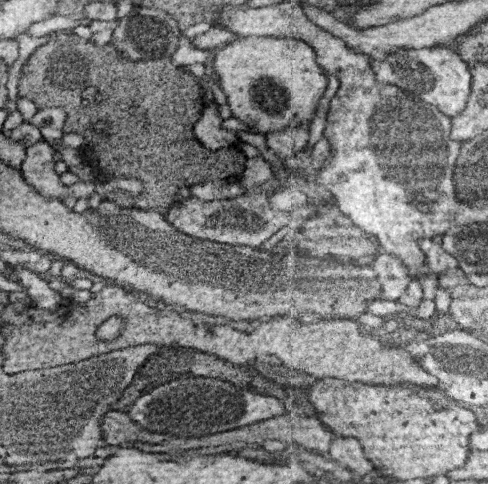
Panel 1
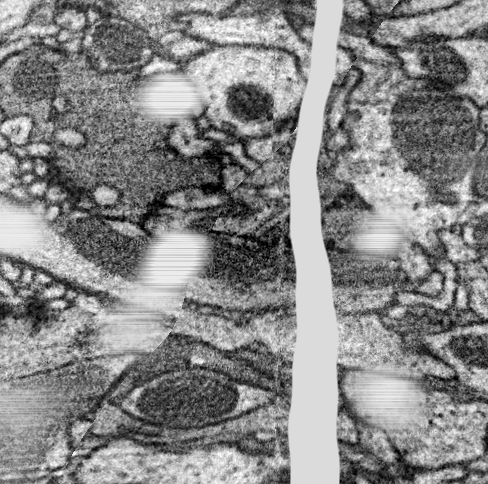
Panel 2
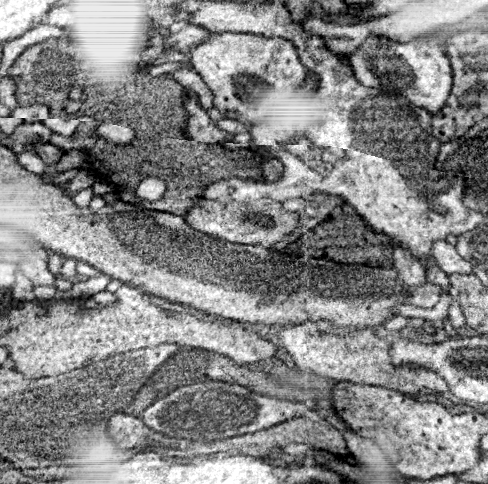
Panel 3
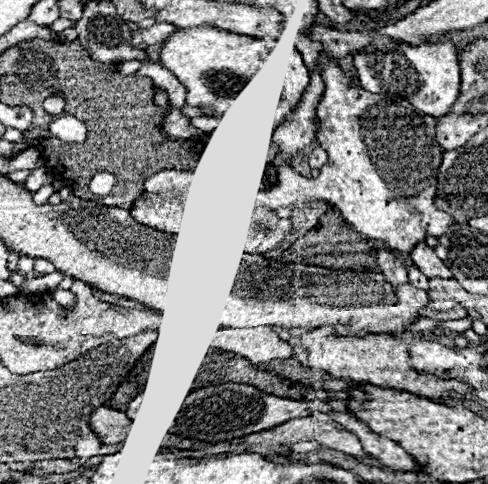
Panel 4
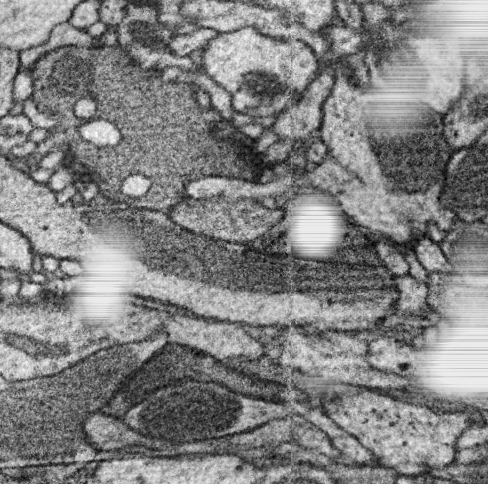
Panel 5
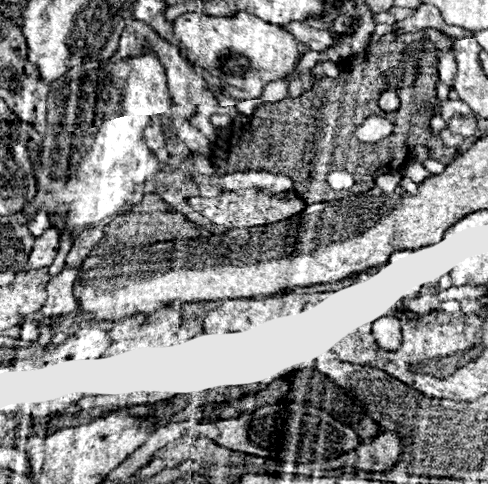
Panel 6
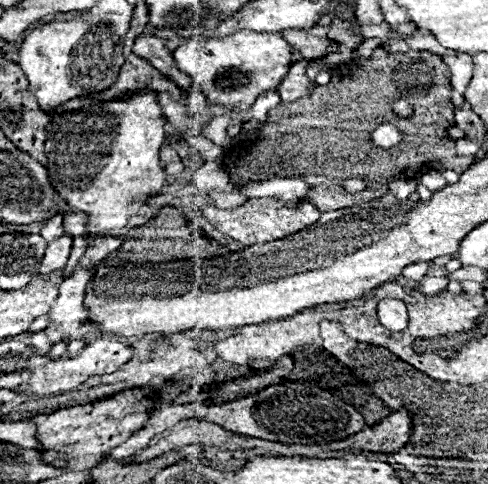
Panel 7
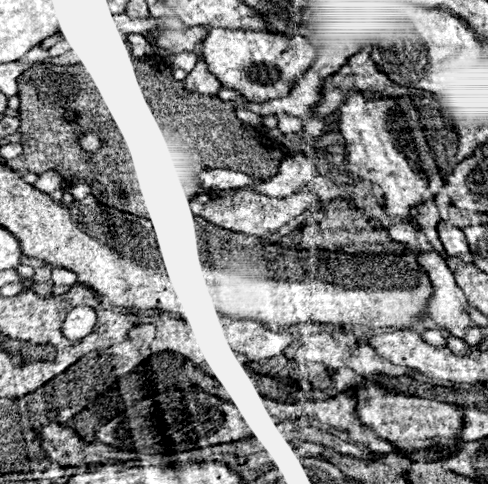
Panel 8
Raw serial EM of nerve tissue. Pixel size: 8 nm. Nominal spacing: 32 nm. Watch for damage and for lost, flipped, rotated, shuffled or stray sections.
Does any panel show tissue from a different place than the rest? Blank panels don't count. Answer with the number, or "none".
none

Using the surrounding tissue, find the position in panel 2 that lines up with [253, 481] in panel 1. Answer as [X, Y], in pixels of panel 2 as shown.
[244, 471]

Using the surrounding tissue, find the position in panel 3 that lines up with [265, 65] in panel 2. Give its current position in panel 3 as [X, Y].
[266, 54]

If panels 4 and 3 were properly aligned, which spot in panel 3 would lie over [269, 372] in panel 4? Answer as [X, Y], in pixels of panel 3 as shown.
[256, 372]

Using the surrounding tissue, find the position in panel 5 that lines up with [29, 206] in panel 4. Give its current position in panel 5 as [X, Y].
[53, 206]

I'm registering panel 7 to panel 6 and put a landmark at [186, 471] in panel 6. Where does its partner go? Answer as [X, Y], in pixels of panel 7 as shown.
[192, 453]

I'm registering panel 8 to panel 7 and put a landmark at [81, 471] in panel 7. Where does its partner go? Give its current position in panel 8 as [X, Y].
[420, 464]

